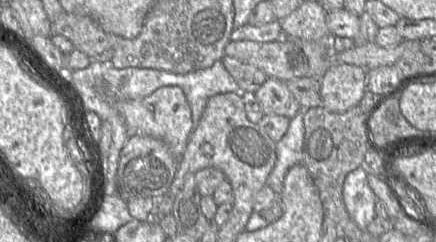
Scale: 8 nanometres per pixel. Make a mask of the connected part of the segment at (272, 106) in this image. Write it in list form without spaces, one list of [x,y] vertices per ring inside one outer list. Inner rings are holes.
[[[268,77],[254,93],[264,115],[293,118],[302,107],[289,91],[286,82]]]

